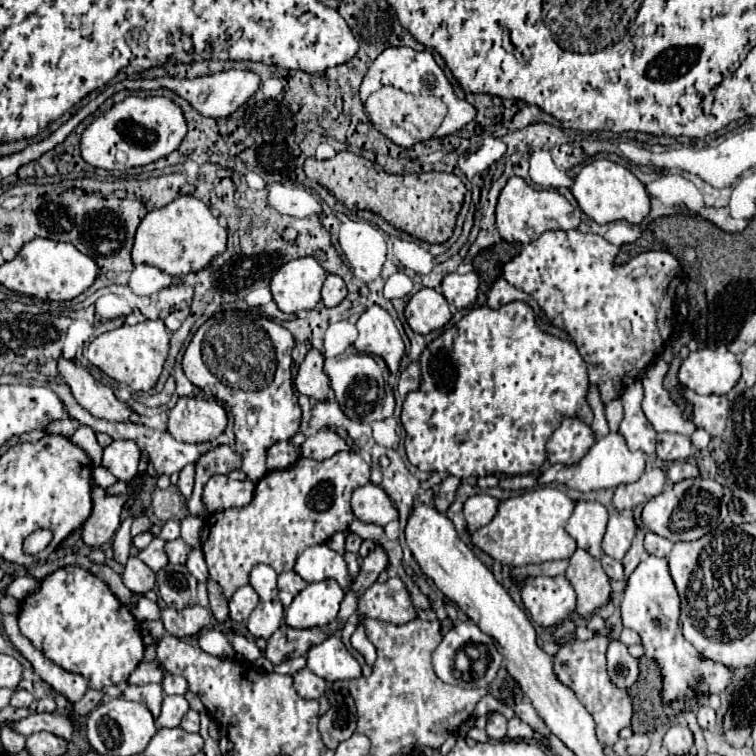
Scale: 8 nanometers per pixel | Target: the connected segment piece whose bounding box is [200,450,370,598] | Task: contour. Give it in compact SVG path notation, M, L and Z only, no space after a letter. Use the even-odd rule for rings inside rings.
M346 450L338 452L328 460L310 460L310 458L298 458L296 464L284 470L272 470L266 472L258 482L254 490L254 498L248 506L242 508L226 508L222 512L214 512L208 516L202 528L202 552L210 570L210 578L220 584L226 598L232 598L232 594L248 584L250 570L256 564L268 564L278 574L292 570L296 564L296 558L304 552L304 548L322 544L332 534L344 532L348 524L354 520L352 508L350 508L350 496L356 488L370 482L370 466L362 460L360 454Z

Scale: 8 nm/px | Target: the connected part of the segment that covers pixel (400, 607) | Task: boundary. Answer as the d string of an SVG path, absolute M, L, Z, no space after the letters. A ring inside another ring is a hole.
M394 578L394 584L370 586L370 590L366 590L366 594L360 598L358 612L366 618L388 624L406 624L418 616L400 578Z

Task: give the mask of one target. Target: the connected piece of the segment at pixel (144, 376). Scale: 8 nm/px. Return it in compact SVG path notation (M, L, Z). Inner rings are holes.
M146 320L136 326L120 326L118 330L100 334L84 350L84 356L100 368L104 374L114 378L120 384L130 386L132 390L152 390L162 374L166 356L170 348L170 332L162 320Z

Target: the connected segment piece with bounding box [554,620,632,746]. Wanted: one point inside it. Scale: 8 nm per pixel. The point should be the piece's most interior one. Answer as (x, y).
(581, 666)

